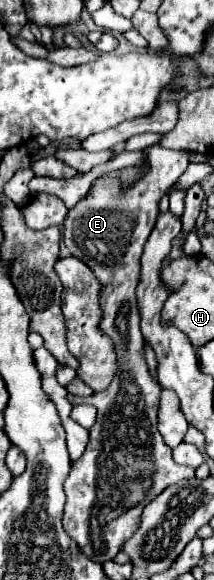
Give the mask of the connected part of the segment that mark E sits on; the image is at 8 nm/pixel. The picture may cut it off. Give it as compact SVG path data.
M152 145L148 148L149 173L141 177L137 183L123 187L117 179L97 179L93 183L93 189L89 195L79 201L65 219L63 225L63 241L71 255L87 263L91 271L95 271L95 277L101 283L99 291L99 305L103 307L103 319L99 321L99 331L107 333L111 341L115 343L115 353L119 357L119 375L111 381L111 385L105 391L93 393L91 397L85 397L81 403L91 403L97 407L97 421L89 429L89 445L85 447L85 453L73 463L71 473L65 481L65 515L63 515L63 527L65 531L79 543L79 549L97 563L105 563L107 559L115 559L115 555L123 549L123 543L135 535L135 527L139 527L139 519L143 515L143 507L151 503L165 487L179 483L183 479L191 479L195 475L195 469L177 465L171 457L171 449L163 443L161 433L157 431L157 411L159 411L159 397L161 387L155 383L155 379L149 373L147 361L145 361L145 341L139 331L139 313L135 305L135 289L141 279L141 255L143 245L155 225L155 219L159 215L159 201L167 193L167 189L179 179L179 175L185 173L189 165L191 151L171 151Z

